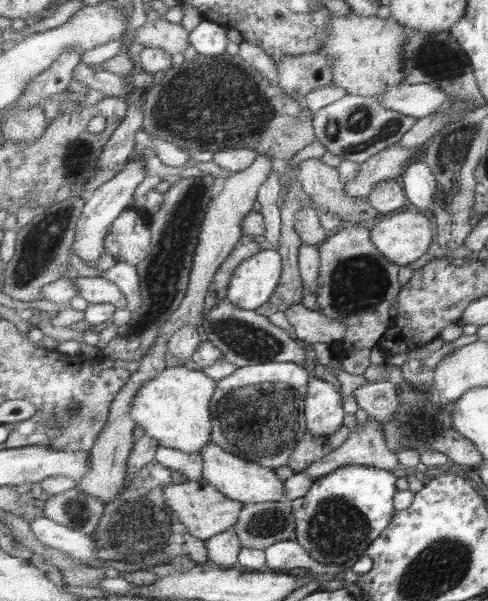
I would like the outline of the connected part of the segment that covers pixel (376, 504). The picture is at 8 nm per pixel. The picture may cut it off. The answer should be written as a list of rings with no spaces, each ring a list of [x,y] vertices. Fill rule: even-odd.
[[[349,465],[344,466],[334,470],[331,474],[325,475],[321,478],[315,479],[313,487],[308,491],[308,494],[305,494],[303,498],[299,498],[292,502],[293,514],[296,518],[296,533],[298,540],[308,551],[309,554],[315,560],[327,563],[329,565],[350,565],[350,563],[356,561],[358,558],[366,554],[366,550],[369,548],[369,545],[372,544],[376,538],[381,536],[381,533],[385,532],[385,529],[391,524],[393,517],[395,516],[396,507],[394,506],[394,501],[397,495],[397,478],[400,473],[393,472],[391,470],[381,470],[377,467],[371,467],[370,465]]]

